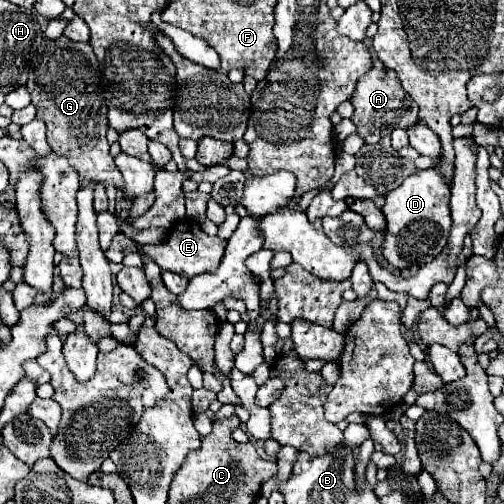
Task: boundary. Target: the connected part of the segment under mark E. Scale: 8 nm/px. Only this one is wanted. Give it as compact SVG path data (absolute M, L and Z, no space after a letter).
M183 219L171 229L169 237L163 243L159 243L159 245L139 245L139 251L143 251L147 257L151 257L161 269L175 271L175 273L191 279L195 275L215 271L219 267L219 261L223 259L225 247L227 247L227 239L221 239L217 235L209 237L195 221Z

